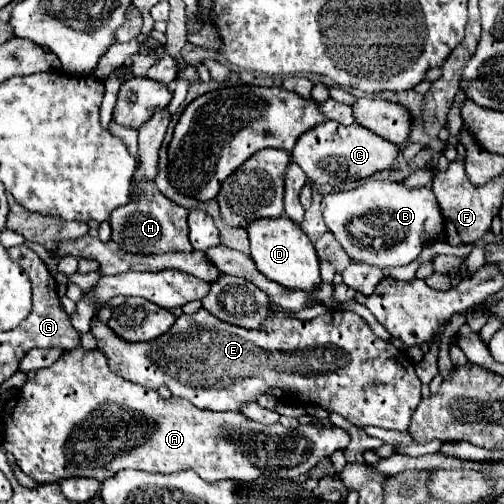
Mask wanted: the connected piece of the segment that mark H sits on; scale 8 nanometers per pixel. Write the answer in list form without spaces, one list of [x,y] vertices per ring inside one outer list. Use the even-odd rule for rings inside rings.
[[[132,180],[132,196],[126,206],[120,206],[110,216],[112,240],[132,254],[164,254],[164,252],[192,252],[188,240],[188,212],[162,196],[154,182]]]

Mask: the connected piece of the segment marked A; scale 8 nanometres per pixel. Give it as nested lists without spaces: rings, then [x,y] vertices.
[[[74,348],[74,350],[66,350],[60,360],[56,360],[56,364],[48,366],[48,368],[42,368],[38,370],[20,390],[18,396],[14,396],[10,400],[10,414],[8,414],[8,420],[4,422],[4,438],[2,438],[2,448],[10,454],[14,454],[18,466],[22,468],[22,472],[26,476],[30,476],[32,480],[36,482],[60,482],[64,478],[76,478],[76,476],[88,476],[88,478],[94,478],[94,480],[108,480],[108,476],[116,476],[116,472],[124,470],[124,468],[136,468],[136,470],[146,470],[146,472],[158,472],[158,474],[172,474],[172,472],[180,472],[180,470],[194,470],[202,480],[208,480],[208,482],[216,482],[216,480],[226,480],[226,478],[232,478],[232,480],[240,480],[240,482],[246,482],[246,480],[256,480],[264,474],[272,476],[272,478],[298,478],[302,474],[306,474],[316,462],[320,462],[322,458],[328,458],[334,450],[344,450],[350,442],[350,434],[340,430],[340,428],[316,428],[314,424],[304,424],[304,428],[296,428],[296,430],[290,430],[282,424],[272,424],[272,426],[266,426],[266,424],[260,424],[260,422],[252,422],[250,418],[246,418],[244,414],[238,414],[238,412],[212,412],[212,410],[200,410],[196,408],[194,404],[190,404],[188,400],[180,400],[180,398],[170,398],[170,400],[162,400],[158,396],[156,390],[150,390],[150,388],[144,388],[144,386],[138,386],[134,382],[128,382],[124,380],[122,376],[116,376],[116,372],[112,372],[108,368],[108,360],[104,360],[104,352],[100,352],[98,348],[96,350],[84,350],[84,348]]]

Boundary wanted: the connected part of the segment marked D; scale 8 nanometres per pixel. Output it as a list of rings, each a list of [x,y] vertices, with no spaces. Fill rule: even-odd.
[[[286,214],[276,220],[256,220],[246,228],[250,240],[250,256],[256,262],[256,268],[270,280],[290,288],[312,292],[320,284],[320,268],[318,254],[314,244],[302,232],[298,224],[294,224]]]

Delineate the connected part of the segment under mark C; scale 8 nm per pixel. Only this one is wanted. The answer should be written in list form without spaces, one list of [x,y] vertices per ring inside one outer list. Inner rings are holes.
[[[320,122],[316,128],[304,132],[304,136],[300,136],[300,140],[296,142],[294,150],[292,150],[292,160],[306,172],[308,180],[314,184],[342,184],[346,180],[354,182],[354,180],[362,180],[372,176],[374,172],[386,170],[392,166],[392,162],[396,160],[400,148],[376,134],[372,134],[370,130],[362,128],[360,124],[350,124],[350,126],[342,126],[336,122]],[[330,158],[338,160],[336,170],[328,170],[330,166]]]

